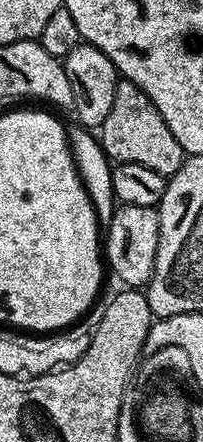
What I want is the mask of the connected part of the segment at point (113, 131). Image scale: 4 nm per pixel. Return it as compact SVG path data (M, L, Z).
M120 79L117 94L113 94L113 107L109 109L105 122L99 125L97 137L111 162L137 162L137 166L157 170L157 174L168 178L183 165L185 159L181 142L173 138L169 126L165 126L165 118L157 114L157 106L153 106L153 102L149 102L147 95L131 80Z

